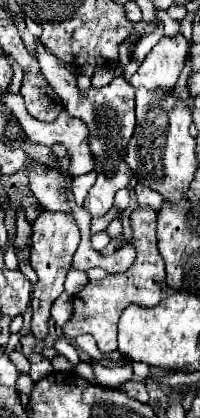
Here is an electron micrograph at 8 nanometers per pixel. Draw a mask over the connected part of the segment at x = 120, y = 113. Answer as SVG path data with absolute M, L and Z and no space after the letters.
M41 44L37 48L37 60L41 64L41 72L45 74L47 82L53 86L53 90L63 100L65 110L71 116L81 118L89 128L89 150L95 158L95 172L97 182L89 190L85 198L85 210L91 214L91 218L103 216L113 206L113 196L117 190L127 188L133 180L133 172L125 162L125 150L135 130L135 88L123 78L113 78L111 84L103 88L91 88L89 94L81 94L77 88L77 80L73 76L73 68L69 64L59 62L51 52L47 52Z

